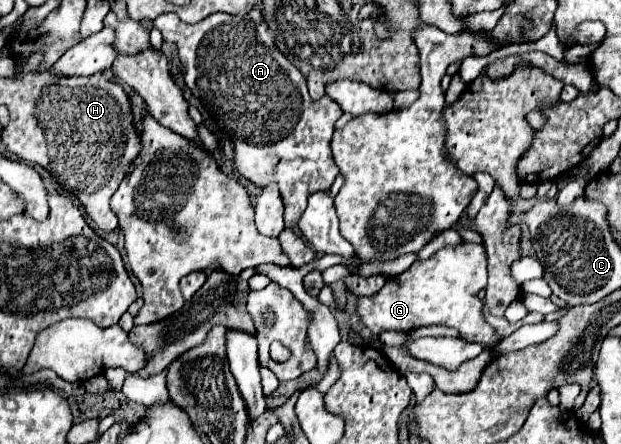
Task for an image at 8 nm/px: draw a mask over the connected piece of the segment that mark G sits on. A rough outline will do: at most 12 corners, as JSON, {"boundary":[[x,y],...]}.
{"boundary":[[485,245],[417,259],[355,309],[373,333],[459,329],[491,349]]}

